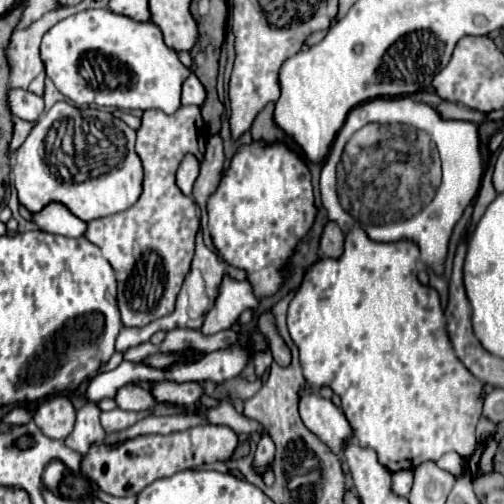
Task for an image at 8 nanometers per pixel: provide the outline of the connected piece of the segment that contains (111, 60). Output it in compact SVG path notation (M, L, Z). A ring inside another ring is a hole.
M87 9L59 21L43 37L41 59L45 63L47 77L73 103L97 103L97 107L117 107L131 111L161 109L165 113L175 113L181 107L181 85L191 73L191 69L187 69L179 61L177 53L165 45L163 33L161 29L157 29L157 25L139 23L125 15L117 15L109 9Z

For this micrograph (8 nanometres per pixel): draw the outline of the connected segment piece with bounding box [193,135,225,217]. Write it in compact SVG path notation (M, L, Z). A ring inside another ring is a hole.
M213 135L207 141L205 159L201 161L201 173L193 185L193 199L201 209L201 217L205 217L205 203L209 195L215 191L221 173L225 169L225 155L223 155L223 141L219 135Z

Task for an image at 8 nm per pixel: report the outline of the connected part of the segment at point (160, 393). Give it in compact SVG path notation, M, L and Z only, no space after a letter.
M161 381L161 383L153 383L151 393L159 403L173 403L191 413L191 411L197 411L197 403L203 391L197 383Z

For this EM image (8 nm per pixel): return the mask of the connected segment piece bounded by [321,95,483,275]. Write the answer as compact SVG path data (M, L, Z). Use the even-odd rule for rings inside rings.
M377 97L373 101L365 101L357 107L353 107L349 111L349 117L345 119L345 125L341 127L341 135L335 137L333 147L329 151L329 155L323 161L323 169L321 169L321 201L323 207L327 209L327 217L331 221L335 221L343 233L349 233L351 229L351 215L339 205L337 199L337 179L335 179L335 167L341 159L345 141L359 131L363 125L367 123L403 123L403 125L411 125L417 127L425 133L431 135L431 139L437 145L441 163L443 163L443 181L433 197L433 201L417 215L413 215L411 219L399 221L399 223L391 223L391 225L363 225L365 233L373 239L373 241L399 241L399 239L407 239L407 241L415 241L419 245L421 251L421 261L431 267L435 271L435 275L441 275L445 269L445 259L447 259L447 249L449 249L449 239L453 233L455 223L461 219L465 207L475 199L479 185L481 185L481 177L483 177L483 157L481 157L481 147L479 147L479 127L471 121L457 121L457 119L443 119L439 115L439 111L427 103L419 103L413 97L393 97L393 99L385 99L385 97Z

